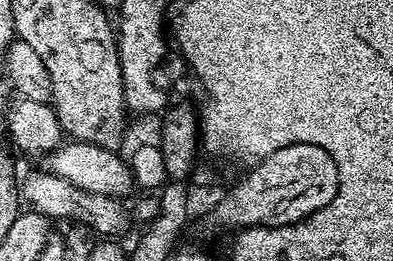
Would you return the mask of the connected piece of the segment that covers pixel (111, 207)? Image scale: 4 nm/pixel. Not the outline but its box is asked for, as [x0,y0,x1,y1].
[19,171,131,239]

